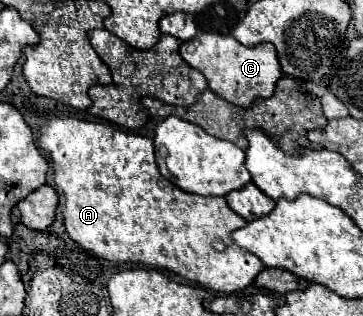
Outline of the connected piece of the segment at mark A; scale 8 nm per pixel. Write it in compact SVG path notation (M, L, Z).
M65 116L51 118L41 128L39 146L47 150L53 160L55 186L65 198L63 220L69 238L95 256L111 262L141 262L167 268L191 282L223 294L243 290L253 282L255 274L263 270L263 262L255 254L231 240L231 232L243 228L247 222L227 206L225 198L195 196L163 178L155 164L151 138L121 130L113 124Z

